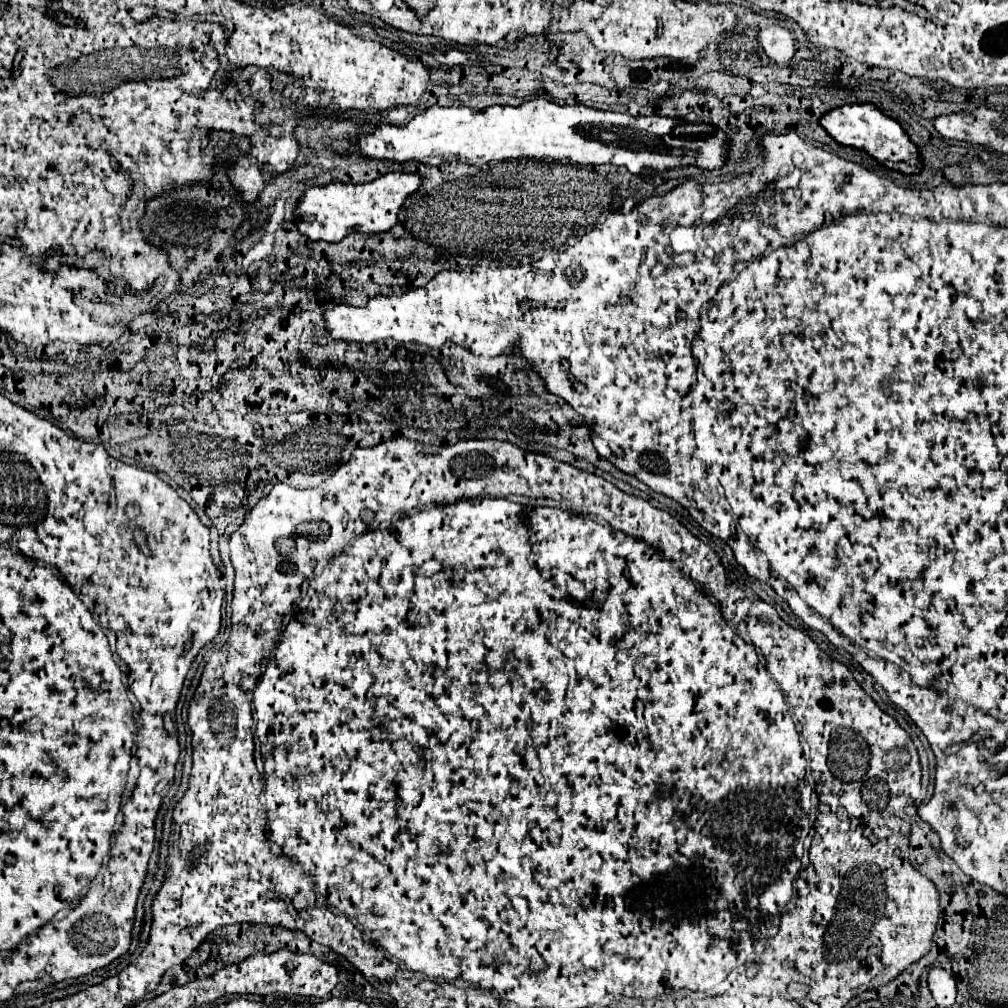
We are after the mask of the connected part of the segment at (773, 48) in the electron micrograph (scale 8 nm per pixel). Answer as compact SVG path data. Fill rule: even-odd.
M770 21L760 29L758 41L764 47L766 55L770 59L774 59L778 65L788 65L790 63L790 59L794 55L794 37L788 29Z

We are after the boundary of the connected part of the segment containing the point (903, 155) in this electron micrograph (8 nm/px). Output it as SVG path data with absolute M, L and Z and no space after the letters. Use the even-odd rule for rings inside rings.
M870 103L844 105L838 109L832 109L820 119L820 123L840 145L862 149L862 151L870 153L878 163L882 163L888 169L900 171L904 175L914 175L914 173L922 171L922 155L920 155L918 147L906 135L902 125L896 119L884 115L880 109L876 109Z

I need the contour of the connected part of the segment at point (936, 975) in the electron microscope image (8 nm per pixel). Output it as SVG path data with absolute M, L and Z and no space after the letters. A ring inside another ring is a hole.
M940 967L930 969L928 973L928 987L934 995L934 999L938 999L940 1007L942 1005L950 1005L950 993L956 993L956 985L954 985L954 977L950 973L946 973Z

